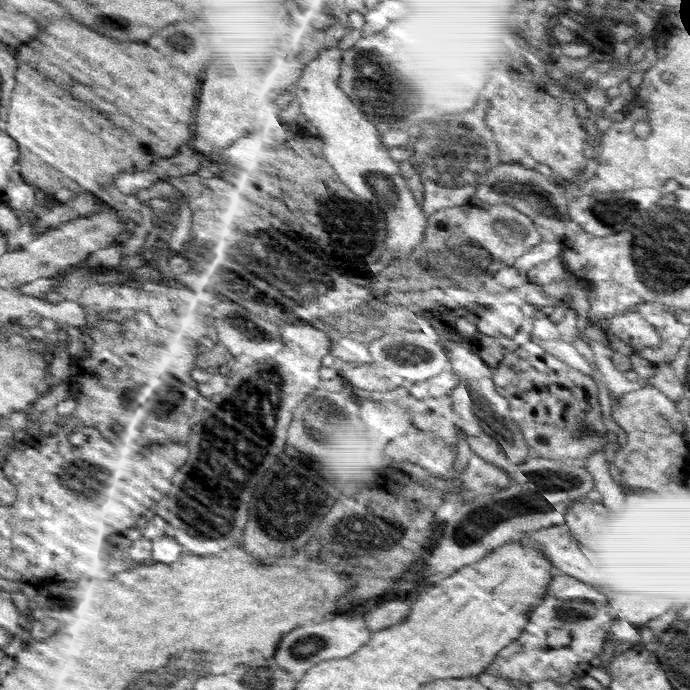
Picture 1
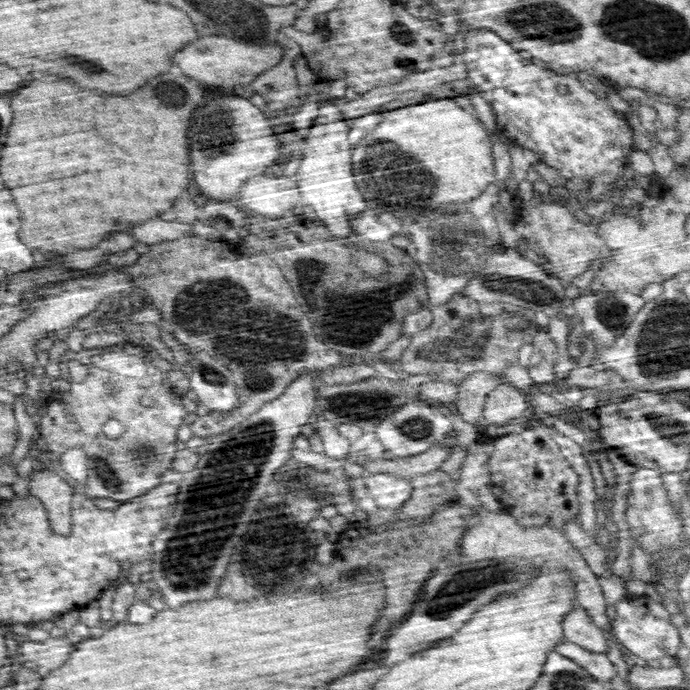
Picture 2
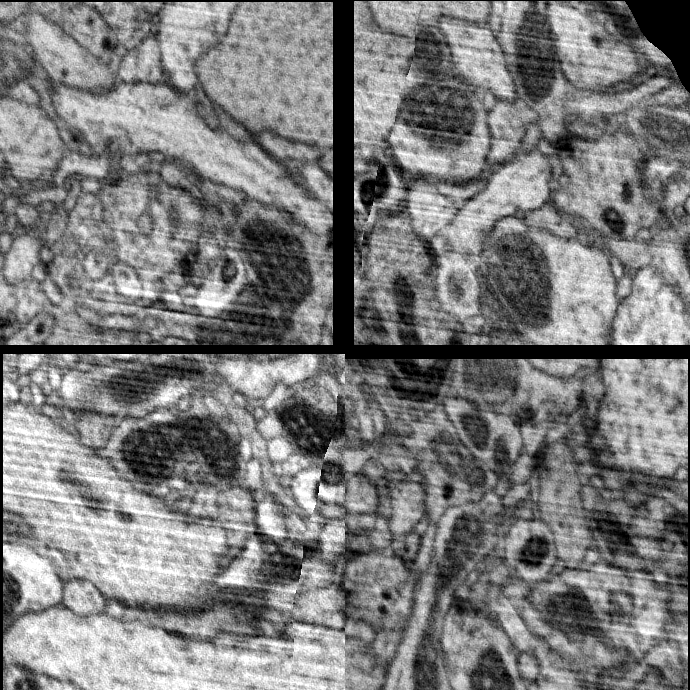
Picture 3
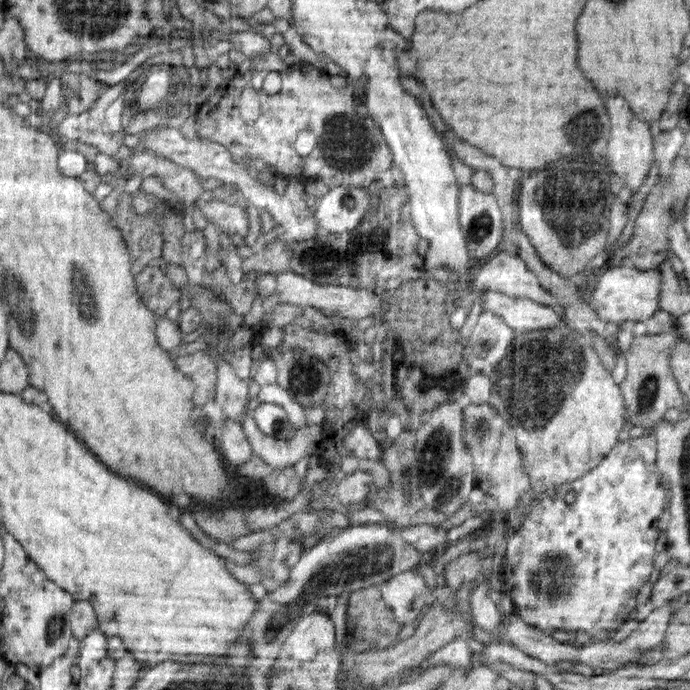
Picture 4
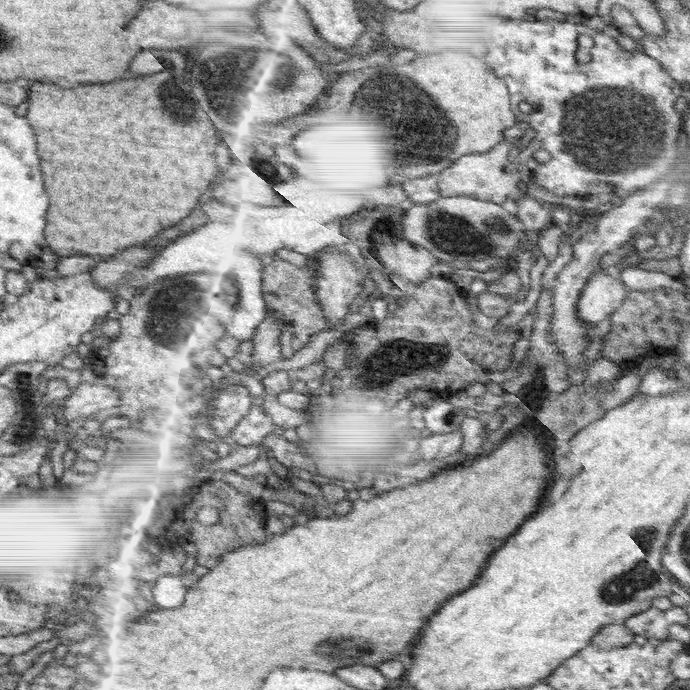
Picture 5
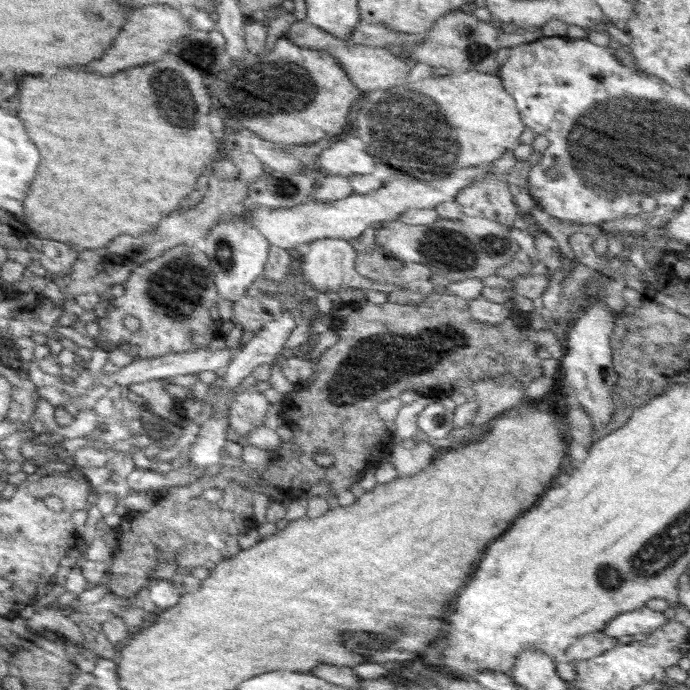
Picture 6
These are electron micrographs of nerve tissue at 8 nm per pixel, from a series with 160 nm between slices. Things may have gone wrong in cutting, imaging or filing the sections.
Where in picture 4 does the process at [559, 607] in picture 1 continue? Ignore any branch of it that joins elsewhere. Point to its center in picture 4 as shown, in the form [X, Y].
[31, 627]

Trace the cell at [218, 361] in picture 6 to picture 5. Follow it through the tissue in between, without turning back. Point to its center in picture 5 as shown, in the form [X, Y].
[88, 400]

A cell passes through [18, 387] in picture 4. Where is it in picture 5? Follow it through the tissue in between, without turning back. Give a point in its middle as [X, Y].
[368, 678]

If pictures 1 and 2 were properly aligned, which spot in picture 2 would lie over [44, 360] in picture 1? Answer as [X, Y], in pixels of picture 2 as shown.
[33, 405]

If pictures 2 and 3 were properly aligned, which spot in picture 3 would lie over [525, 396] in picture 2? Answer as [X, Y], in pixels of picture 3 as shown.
[423, 534]

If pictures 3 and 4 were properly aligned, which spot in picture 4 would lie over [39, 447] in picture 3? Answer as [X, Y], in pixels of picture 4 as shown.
[73, 228]

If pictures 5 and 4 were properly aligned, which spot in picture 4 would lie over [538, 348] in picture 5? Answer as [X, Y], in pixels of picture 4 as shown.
[332, 532]

